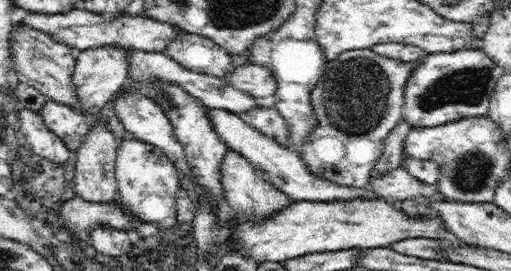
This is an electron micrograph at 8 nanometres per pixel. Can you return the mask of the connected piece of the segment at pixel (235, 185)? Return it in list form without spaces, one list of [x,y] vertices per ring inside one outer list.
[[[227,148],[223,162],[221,162],[221,184],[223,185],[224,200],[235,210],[237,217],[246,221],[261,221],[269,218],[287,204],[294,202],[284,192],[281,192],[267,176],[255,168],[244,156]]]

